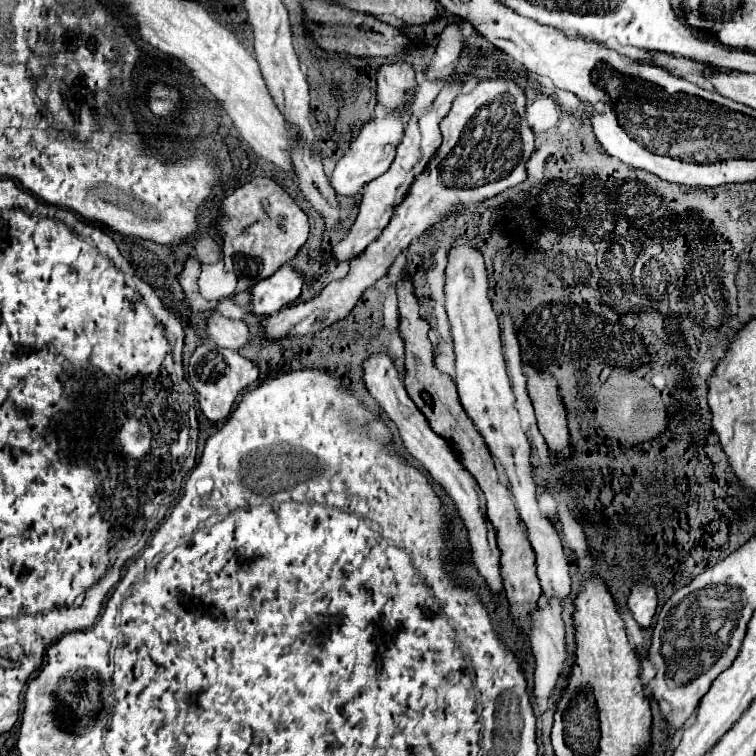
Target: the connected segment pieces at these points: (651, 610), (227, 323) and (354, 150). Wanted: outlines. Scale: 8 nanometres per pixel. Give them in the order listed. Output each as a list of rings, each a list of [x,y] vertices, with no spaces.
[[[638,581],[632,587],[628,607],[640,627],[650,627],[656,613],[656,591],[648,581]]]
[[[212,313],[206,319],[206,341],[218,345],[218,347],[228,347],[228,349],[242,349],[248,341],[248,327],[244,321],[234,321],[228,319],[220,313]]]
[[[390,113],[384,119],[370,121],[362,127],[356,141],[352,141],[350,151],[336,163],[334,171],[330,173],[330,183],[340,197],[354,197],[368,181],[380,177],[390,167],[390,163],[396,155],[396,147],[404,133],[404,125],[406,125],[406,121],[404,121],[402,113]]]

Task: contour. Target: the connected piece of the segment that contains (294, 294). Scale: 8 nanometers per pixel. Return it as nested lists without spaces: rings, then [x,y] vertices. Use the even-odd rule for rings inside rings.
[[[290,265],[280,267],[274,275],[262,279],[252,287],[250,305],[254,315],[272,315],[298,299],[302,291],[302,277]]]

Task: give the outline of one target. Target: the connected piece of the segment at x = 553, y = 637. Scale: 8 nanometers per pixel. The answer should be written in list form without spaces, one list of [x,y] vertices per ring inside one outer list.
[[[544,597],[540,599],[540,611],[534,615],[534,627],[530,633],[530,645],[532,653],[536,659],[536,669],[534,669],[534,697],[538,705],[544,705],[550,697],[552,691],[558,685],[560,671],[566,671],[572,665],[572,655],[568,651],[566,643],[566,631],[564,631],[564,621],[560,615],[560,607],[556,603],[544,603]]]

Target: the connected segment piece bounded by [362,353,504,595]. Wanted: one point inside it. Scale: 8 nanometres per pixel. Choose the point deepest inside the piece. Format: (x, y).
(434, 453)

